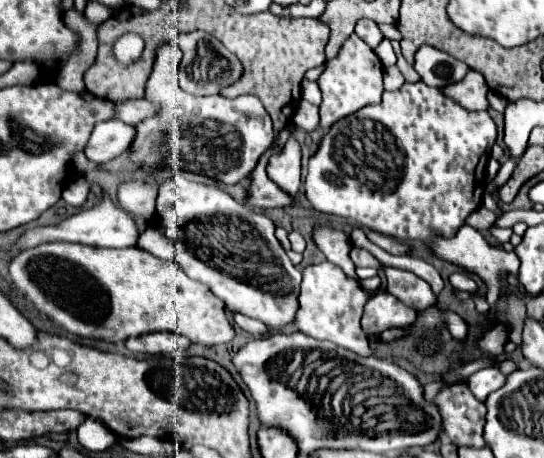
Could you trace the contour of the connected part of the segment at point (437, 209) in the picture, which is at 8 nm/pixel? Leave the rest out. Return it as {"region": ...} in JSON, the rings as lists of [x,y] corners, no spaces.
{"region":[[[422,80],[414,82],[414,84],[406,82],[402,88],[398,88],[394,92],[384,92],[382,104],[366,106],[366,108],[358,110],[358,114],[350,114],[350,118],[342,118],[342,122],[338,120],[330,128],[330,132],[324,134],[324,138],[318,144],[318,150],[310,158],[308,176],[304,180],[304,194],[310,200],[312,208],[316,208],[320,212],[330,212],[336,216],[352,218],[366,228],[372,228],[376,232],[382,232],[382,234],[388,234],[388,236],[394,236],[400,240],[430,240],[432,234],[450,236],[450,234],[458,232],[458,228],[464,224],[466,216],[482,204],[482,194],[486,188],[486,164],[490,160],[490,150],[492,150],[494,142],[496,142],[496,124],[488,112],[466,110],[456,100],[448,98],[442,90],[430,88]]]}

